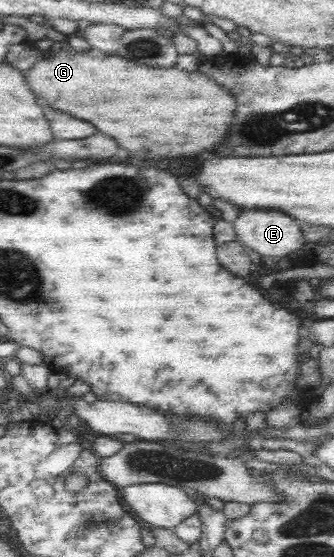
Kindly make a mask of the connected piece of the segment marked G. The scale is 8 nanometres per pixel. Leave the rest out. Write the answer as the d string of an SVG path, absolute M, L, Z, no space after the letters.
M48 45L44 59L26 73L25 80L33 92L40 93L46 99L50 107L92 123L98 131L110 135L130 155L140 159L194 155L214 149L228 139L226 135L236 111L234 95L198 70L184 71L176 66L144 67L119 55L108 55L92 48L77 52L69 47Z

